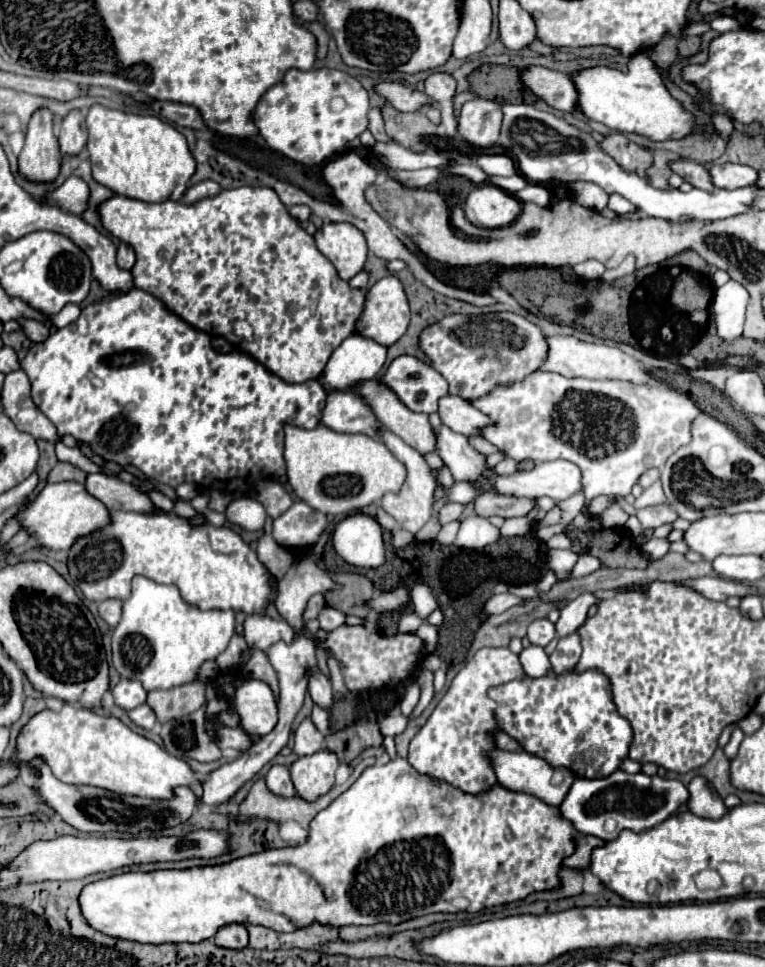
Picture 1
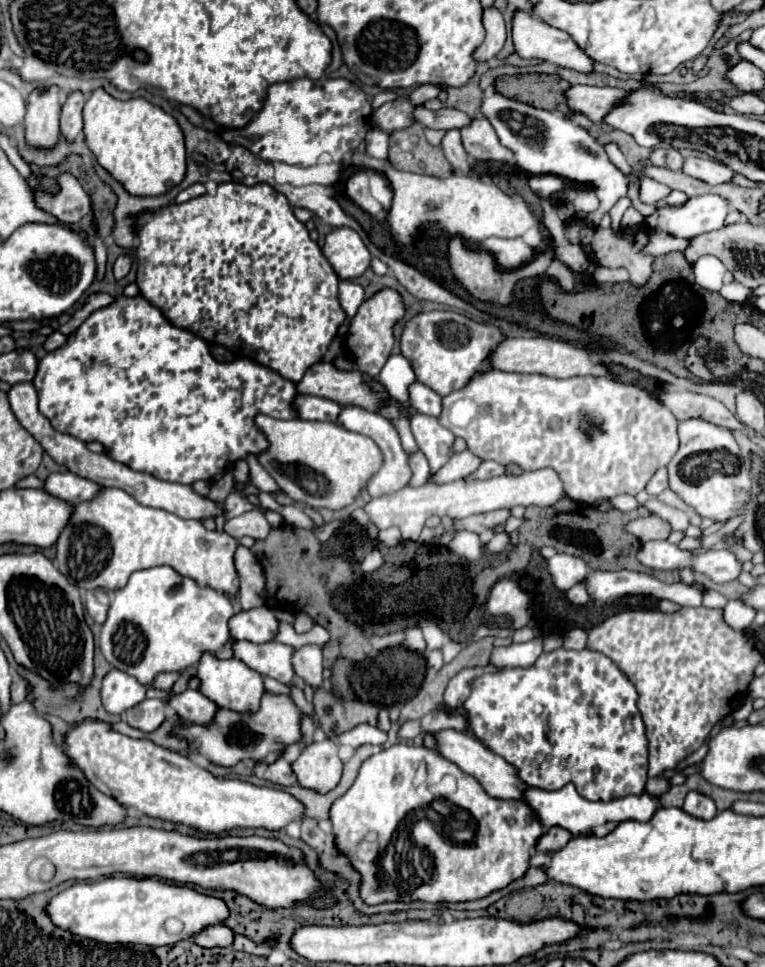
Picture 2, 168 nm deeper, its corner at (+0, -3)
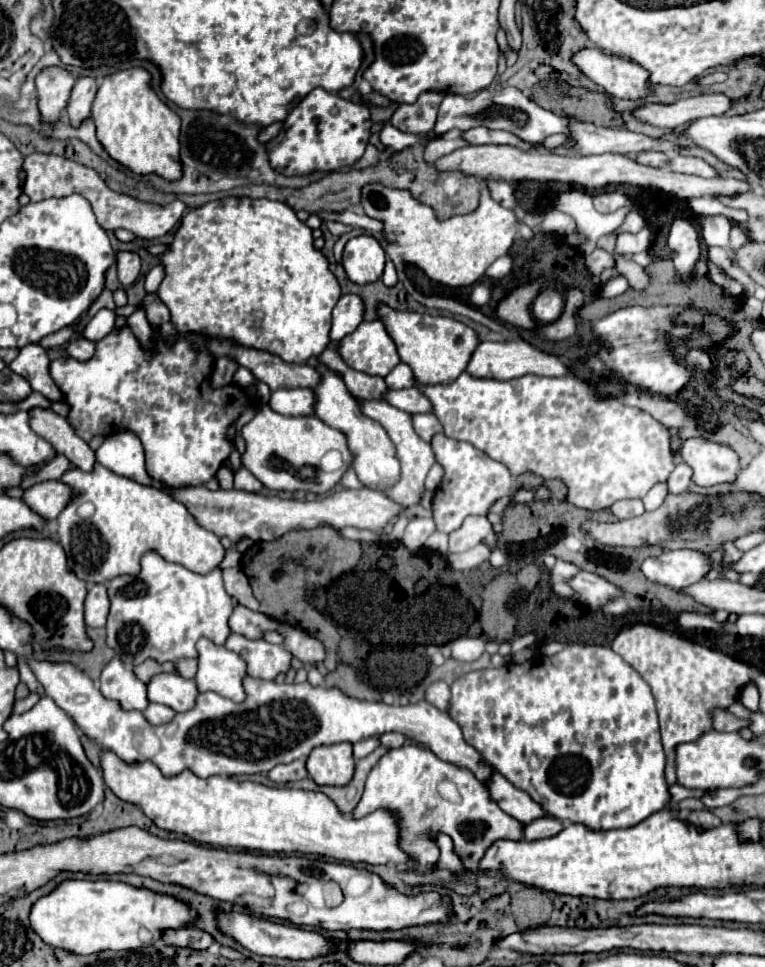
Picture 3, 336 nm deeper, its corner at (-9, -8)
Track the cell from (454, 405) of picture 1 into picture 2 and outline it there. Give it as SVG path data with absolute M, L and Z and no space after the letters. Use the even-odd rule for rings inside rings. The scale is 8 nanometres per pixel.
M413 382L409 386L409 404L413 410L427 414L427 416L439 416L439 408L441 408L441 396L437 392L431 392L431 388L427 388L425 384Z

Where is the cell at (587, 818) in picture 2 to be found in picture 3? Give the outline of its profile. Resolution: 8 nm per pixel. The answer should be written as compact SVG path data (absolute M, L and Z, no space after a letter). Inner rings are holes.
M494 773L490 779L490 795L494 801L498 801L498 805L512 817L516 817L522 823L528 821L536 821L536 817L550 817L544 807L536 801L532 801L532 797L528 797L528 793L524 793L522 789L514 787L510 781L506 781L500 773Z

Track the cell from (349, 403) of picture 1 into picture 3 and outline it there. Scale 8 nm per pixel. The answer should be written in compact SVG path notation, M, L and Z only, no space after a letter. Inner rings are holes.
M278 389L278 391L272 391L268 405L280 415L316 417L316 413L312 413L312 389Z

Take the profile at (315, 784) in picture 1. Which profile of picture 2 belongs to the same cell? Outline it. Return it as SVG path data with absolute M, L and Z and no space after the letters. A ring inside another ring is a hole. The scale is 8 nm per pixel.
M333 738L309 744L293 762L293 772L299 784L305 788L313 788L317 792L333 790L341 780L343 768L337 750L339 748Z

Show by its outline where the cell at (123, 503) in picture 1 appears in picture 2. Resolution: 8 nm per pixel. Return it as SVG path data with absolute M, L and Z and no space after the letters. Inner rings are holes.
M55 472L47 476L45 492L75 506L83 500L91 500L91 496L99 492L99 484L95 484L93 480L81 478L73 472Z

